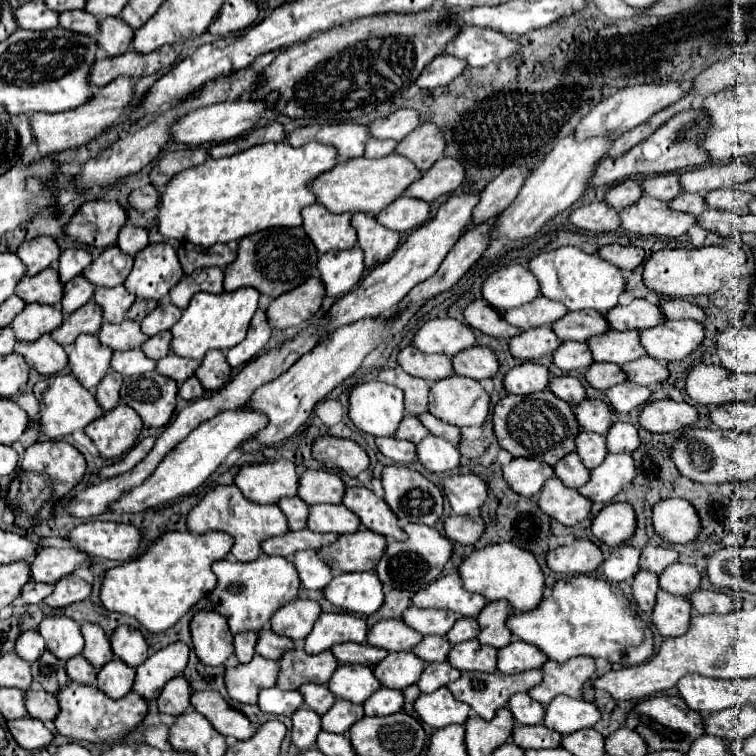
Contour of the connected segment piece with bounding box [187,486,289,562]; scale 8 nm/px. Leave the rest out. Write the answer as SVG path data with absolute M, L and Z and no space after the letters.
M217 486L215 490L211 490L187 516L187 526L191 532L195 534L205 534L211 530L219 530L219 532L227 532L235 538L233 550L231 554L239 560L239 562L253 562L257 560L257 556L261 554L261 542L267 538L275 538L275 536L283 536L289 532L287 528L287 518L283 516L283 512L277 508L277 504L273 506L261 506L261 504L253 504L251 500L247 500L241 490L237 486Z

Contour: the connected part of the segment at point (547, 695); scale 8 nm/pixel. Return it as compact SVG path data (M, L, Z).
M577 656L563 664L549 660L541 670L543 670L543 682L531 688L527 694L547 706L559 694L567 694L571 698L583 698L583 684L595 672L595 658Z

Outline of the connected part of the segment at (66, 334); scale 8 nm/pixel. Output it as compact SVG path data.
M87 302L83 308L67 316L63 324L51 332L51 336L61 346L69 346L77 340L79 334L97 334L101 322L103 322L103 310L95 302Z

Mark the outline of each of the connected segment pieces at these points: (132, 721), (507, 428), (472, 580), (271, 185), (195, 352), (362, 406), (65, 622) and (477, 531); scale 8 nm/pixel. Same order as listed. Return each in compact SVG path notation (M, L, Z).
M69 682L67 686L61 688L61 692L57 694L57 700L59 700L59 708L61 708L59 716L53 722L57 732L63 736L69 736L69 738L75 738L75 740L85 740L85 742L99 744L99 742L121 740L131 730L135 730L147 716L147 702L137 692L129 692L127 696L113 700L95 686Z
M541 390L527 396L505 396L495 406L493 426L501 448L509 450L515 458L533 458L551 466L555 466L565 454L575 452L575 436L579 434L573 408L559 400L551 390Z
M491 544L481 550L475 550L471 556L463 560L459 566L459 574L463 578L463 586L471 592L483 594L489 602L507 600L515 612L529 612L543 600L545 576L535 556L515 544Z
M309 142L305 146L259 144L239 154L213 160L183 170L161 192L161 212L157 228L165 238L193 242L209 248L217 242L241 240L263 228L301 226L301 210L317 202L309 184L323 172L339 164L339 154L331 144Z
M239 288L235 292L223 292L223 294L209 294L209 292L199 292L191 298L189 308L183 310L181 320L171 328L173 340L171 340L171 350L177 356L183 358L203 358L209 350L229 350L237 346L249 330L251 318L257 310L261 292L255 292L255 288Z
M379 380L363 382L351 390L349 416L361 432L367 432L371 436L393 436L399 428L399 422L403 420L403 390Z
M45 616L39 626L47 650L59 660L69 660L83 652L83 636L79 622L67 616Z
M449 516L445 520L445 532L451 540L461 544L475 544L483 536L483 518L481 516Z

